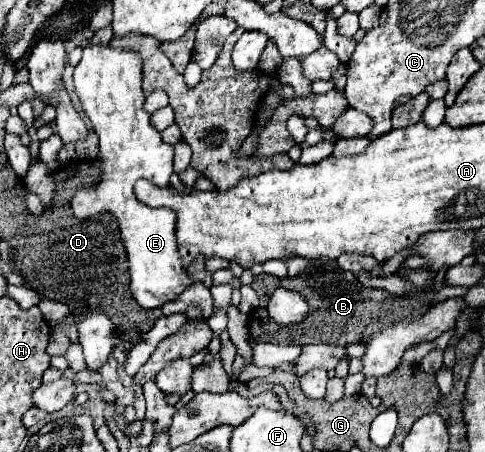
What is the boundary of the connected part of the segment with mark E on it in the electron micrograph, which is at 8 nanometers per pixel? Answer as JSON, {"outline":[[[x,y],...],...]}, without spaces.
{"outline":[[[100,45],[84,47],[82,59],[74,67],[74,89],[98,135],[102,175],[96,185],[76,189],[70,207],[78,219],[94,217],[104,211],[112,213],[126,247],[134,299],[144,309],[162,307],[164,303],[178,299],[194,279],[184,269],[176,247],[176,213],[172,209],[150,209],[134,195],[134,183],[139,178],[148,179],[158,187],[168,187],[174,155],[172,145],[162,141],[160,133],[150,123],[150,113],[144,109],[140,55]]]}

